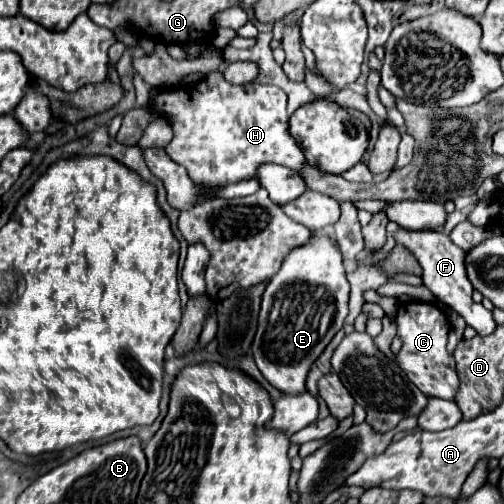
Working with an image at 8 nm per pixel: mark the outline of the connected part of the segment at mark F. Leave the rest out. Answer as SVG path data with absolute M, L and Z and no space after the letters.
M398 228L396 234L396 244L402 244L404 248L408 248L416 260L420 262L424 274L422 274L422 280L424 280L424 286L430 288L430 292L440 300L444 302L446 306L450 306L452 310L456 310L468 326L472 326L480 336L488 336L490 332L494 332L496 328L496 322L492 318L492 312L486 310L484 306L478 306L474 300L472 300L472 284L466 276L466 252L462 248L458 248L448 234L440 234L440 232L414 232L414 230L406 230L406 228Z

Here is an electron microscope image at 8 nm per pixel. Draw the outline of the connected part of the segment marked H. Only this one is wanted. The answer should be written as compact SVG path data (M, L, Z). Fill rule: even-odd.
M220 72L214 76L206 76L196 84L180 84L174 88L152 88L150 90L150 106L162 114L172 130L174 138L166 146L166 154L184 166L188 170L188 176L194 184L202 184L204 190L218 192L226 188L228 184L236 184L242 180L256 178L258 168L262 164L274 162L288 166L296 172L302 172L306 158L296 144L296 140L288 132L288 114L286 114L286 94L278 86L268 86L268 84L242 84L234 86L224 80Z

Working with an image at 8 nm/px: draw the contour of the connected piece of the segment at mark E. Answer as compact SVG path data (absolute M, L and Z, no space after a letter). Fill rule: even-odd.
M314 232L302 248L294 248L294 252L286 256L262 296L258 332L252 342L254 360L272 386L284 394L306 390L310 366L348 316L348 290L342 254L328 234Z

